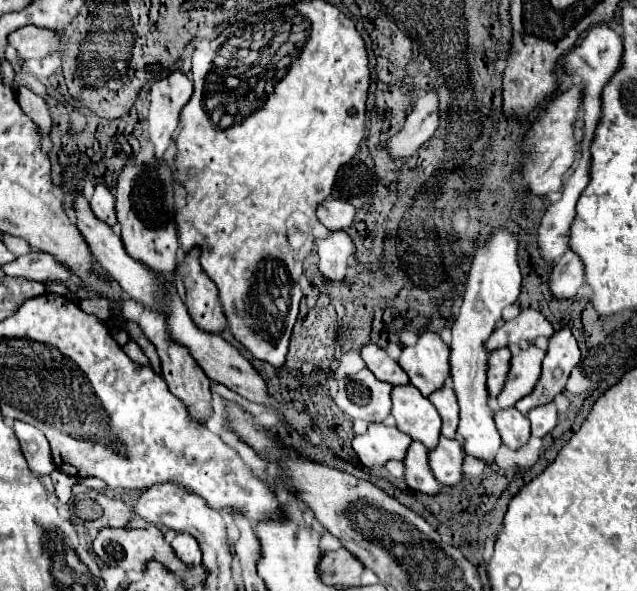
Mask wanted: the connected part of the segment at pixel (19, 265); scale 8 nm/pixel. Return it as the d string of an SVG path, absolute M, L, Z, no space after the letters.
M29 252L5 266L1 266L5 276L11 278L27 278L27 280L35 280L35 282L65 282L71 276L71 272L65 270L65 266L61 266L53 256L45 254L45 252Z

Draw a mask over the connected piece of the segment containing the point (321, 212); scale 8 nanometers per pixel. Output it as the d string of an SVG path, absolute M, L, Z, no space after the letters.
M325 198L319 206L317 206L317 218L319 222L329 228L329 230L347 230L353 222L355 216L355 208L351 204L347 204L345 200L337 200L337 198Z

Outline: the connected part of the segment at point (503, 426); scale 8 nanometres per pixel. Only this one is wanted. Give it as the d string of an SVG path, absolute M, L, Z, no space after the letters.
M517 408L495 410L495 424L503 444L511 450L519 450L529 442L529 420Z

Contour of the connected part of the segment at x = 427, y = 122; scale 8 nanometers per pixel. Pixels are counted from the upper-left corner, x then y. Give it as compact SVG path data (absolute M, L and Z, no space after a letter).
M435 90L419 96L411 112L407 114L407 120L403 128L385 144L389 158L399 162L411 158L421 144L425 144L439 126L439 108L437 108L439 96Z

